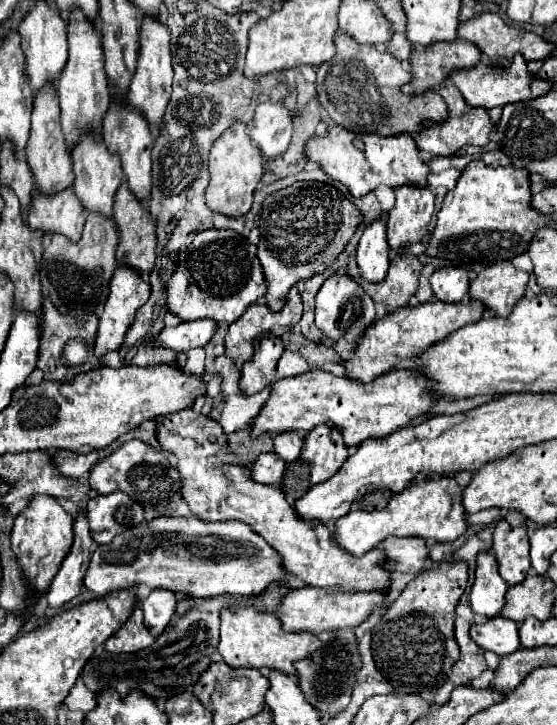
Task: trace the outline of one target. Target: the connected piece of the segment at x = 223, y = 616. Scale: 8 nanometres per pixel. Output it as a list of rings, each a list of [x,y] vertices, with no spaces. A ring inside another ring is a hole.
[[[248,605],[244,607],[224,607],[220,611],[220,643],[218,653],[232,667],[250,667],[250,669],[278,669],[288,675],[296,675],[294,661],[306,659],[322,643],[312,633],[286,633],[282,631],[280,619],[272,613],[262,613]]]

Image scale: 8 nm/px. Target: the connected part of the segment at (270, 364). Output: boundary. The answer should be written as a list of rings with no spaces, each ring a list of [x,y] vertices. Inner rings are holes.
[[[264,335],[254,347],[250,361],[242,365],[240,391],[246,395],[256,395],[276,379],[276,363],[284,353],[284,345],[274,335]]]

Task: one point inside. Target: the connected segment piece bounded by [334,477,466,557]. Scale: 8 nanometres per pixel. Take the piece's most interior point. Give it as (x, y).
(432, 510)

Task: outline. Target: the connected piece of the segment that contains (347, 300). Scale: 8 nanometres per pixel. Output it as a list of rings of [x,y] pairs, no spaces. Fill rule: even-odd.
[[[334,273],[324,281],[324,285],[316,295],[316,327],[324,331],[332,341],[344,339],[356,345],[358,339],[362,337],[362,331],[374,319],[376,319],[376,309],[372,297],[368,297],[368,293],[364,293],[364,289],[360,289],[360,285],[352,277]]]

